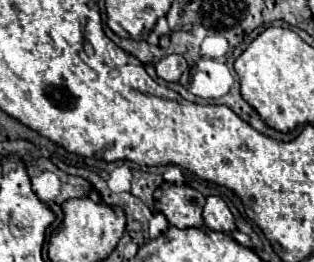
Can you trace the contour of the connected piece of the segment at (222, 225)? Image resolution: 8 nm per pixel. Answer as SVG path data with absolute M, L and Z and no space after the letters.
M208 197L204 205L204 223L212 231L230 233L234 231L234 217L228 205L220 197Z

